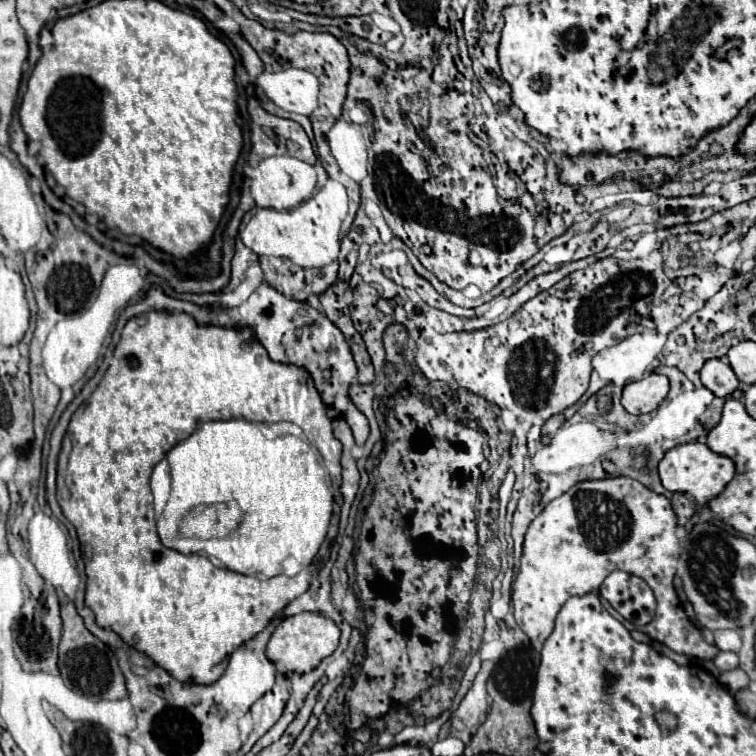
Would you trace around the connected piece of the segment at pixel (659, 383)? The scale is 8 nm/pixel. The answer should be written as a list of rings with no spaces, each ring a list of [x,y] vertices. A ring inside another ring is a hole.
[[[649,374],[639,382],[631,382],[623,388],[621,404],[629,414],[653,412],[669,392],[669,380],[661,374]]]

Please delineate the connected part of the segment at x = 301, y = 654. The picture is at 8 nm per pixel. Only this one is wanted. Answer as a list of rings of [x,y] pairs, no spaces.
[[[301,612],[295,616],[285,618],[275,632],[269,638],[265,656],[273,662],[279,664],[291,672],[297,674],[305,674],[307,670],[313,670],[323,658],[327,658],[329,654],[333,654],[333,650],[339,644],[339,628],[335,626],[335,622],[331,622],[329,618],[325,618],[323,614],[315,614],[315,612]]]

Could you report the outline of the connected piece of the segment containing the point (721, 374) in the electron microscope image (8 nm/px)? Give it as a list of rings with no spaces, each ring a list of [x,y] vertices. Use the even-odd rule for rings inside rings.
[[[719,358],[705,362],[705,366],[701,368],[701,382],[705,388],[709,388],[715,396],[721,396],[721,398],[731,396],[731,392],[739,384],[731,366],[727,362],[721,362]]]

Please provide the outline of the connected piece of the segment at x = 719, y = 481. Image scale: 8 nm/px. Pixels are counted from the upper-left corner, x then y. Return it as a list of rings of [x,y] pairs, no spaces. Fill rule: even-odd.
[[[701,442],[675,446],[659,462],[659,476],[661,476],[663,486],[671,492],[683,492],[683,494],[695,496],[699,508],[703,508],[713,496],[717,496],[727,486],[727,482],[733,478],[733,474],[735,474],[735,464],[729,458],[711,452]]]

